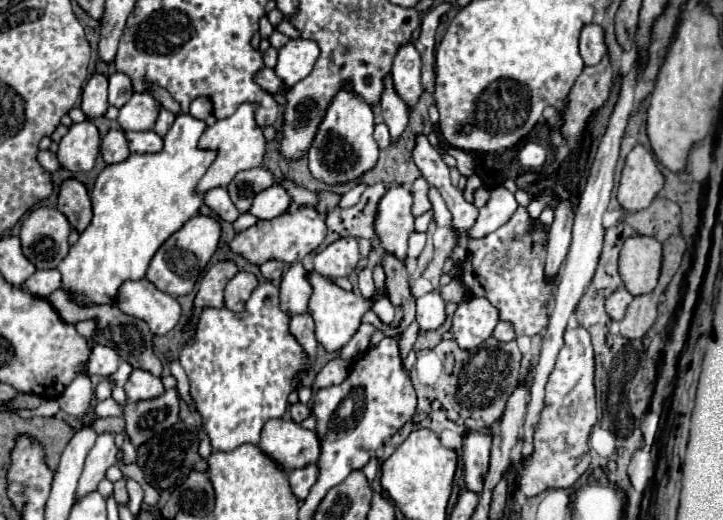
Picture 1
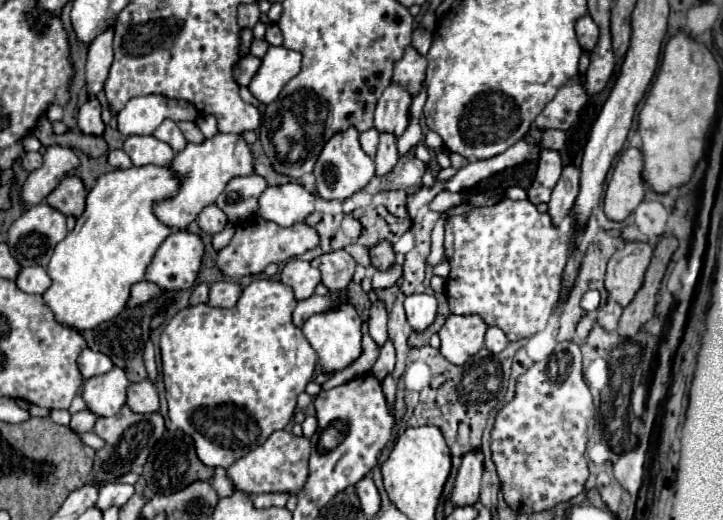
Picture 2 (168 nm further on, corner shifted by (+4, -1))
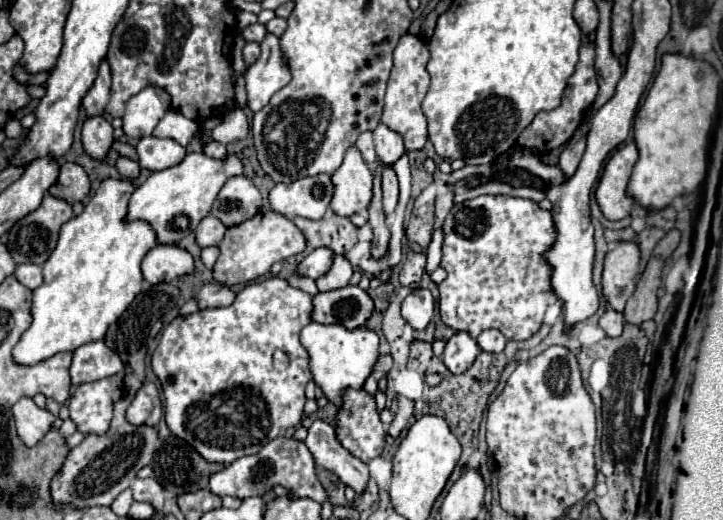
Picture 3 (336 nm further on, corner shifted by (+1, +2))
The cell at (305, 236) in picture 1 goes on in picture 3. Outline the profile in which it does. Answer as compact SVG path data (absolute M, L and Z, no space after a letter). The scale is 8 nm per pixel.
M263 210L255 214L255 218L249 218L247 222L239 226L231 226L227 230L223 242L219 242L221 254L213 266L213 276L217 282L227 286L251 282L267 274L275 262L287 260L289 256L303 252L305 246L307 246L307 238L295 226L293 220L289 220L283 214L275 214L273 210Z

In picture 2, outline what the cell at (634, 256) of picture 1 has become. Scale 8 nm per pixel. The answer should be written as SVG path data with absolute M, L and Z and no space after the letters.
M624 243L608 261L606 291L608 295L626 307L636 291L642 287L646 267L652 259L652 247L648 243Z

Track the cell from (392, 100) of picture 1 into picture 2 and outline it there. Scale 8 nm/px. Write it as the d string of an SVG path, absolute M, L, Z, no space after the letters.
M380 133L380 145L378 153L374 157L376 163L376 177L388 175L398 161L398 151L396 151L396 137L390 133Z

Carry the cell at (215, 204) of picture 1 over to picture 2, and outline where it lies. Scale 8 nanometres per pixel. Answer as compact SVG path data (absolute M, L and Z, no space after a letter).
M216 205L204 207L202 213L198 215L198 225L200 225L200 229L202 229L204 233L208 233L208 235L220 233L220 231L226 227L226 223L228 223L228 221L226 221L224 213L222 213Z

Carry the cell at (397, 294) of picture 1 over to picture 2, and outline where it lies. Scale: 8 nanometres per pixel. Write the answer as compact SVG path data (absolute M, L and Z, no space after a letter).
M380 241L370 249L370 259L372 265L378 271L386 271L394 265L394 251L392 251L392 243L390 241Z

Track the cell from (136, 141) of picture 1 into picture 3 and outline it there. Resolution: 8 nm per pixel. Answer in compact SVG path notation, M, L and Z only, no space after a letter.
M155 136L141 138L135 150L139 156L139 166L151 172L165 170L167 166L175 166L175 162L181 162L185 154L185 148L179 146L175 140L155 138Z

